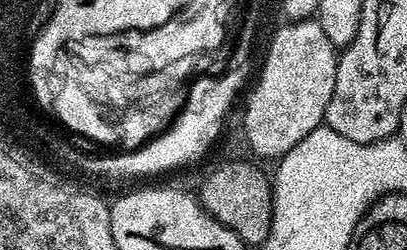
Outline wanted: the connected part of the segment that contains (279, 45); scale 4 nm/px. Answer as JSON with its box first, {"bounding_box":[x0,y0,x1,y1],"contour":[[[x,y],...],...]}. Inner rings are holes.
{"bounding_box":[245,19,339,162],"contour":[[[316,19],[285,22],[282,25],[269,44],[261,77],[245,104],[245,140],[254,152],[254,157],[262,156],[270,162],[280,160],[295,146],[299,146],[299,142],[303,142],[311,130],[325,124],[327,102],[331,102],[331,93],[335,91],[335,70],[339,59],[338,49],[333,47],[327,34],[323,34],[323,26]]]}

